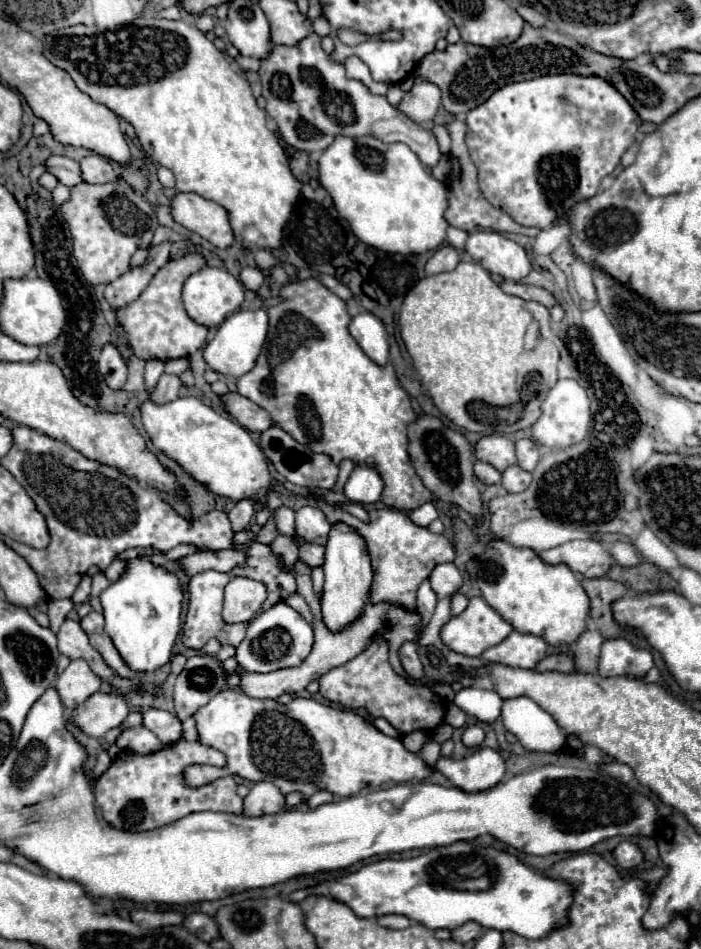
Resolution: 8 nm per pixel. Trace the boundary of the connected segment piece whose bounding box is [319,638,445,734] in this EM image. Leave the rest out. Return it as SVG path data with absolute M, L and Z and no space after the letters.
M375 638L369 648L365 648L365 652L343 666L329 670L319 678L319 684L319 692L327 700L353 710L365 708L373 718L389 720L403 734L409 734L413 730L435 730L445 716L445 704L441 704L435 692L425 686L409 684L393 670L393 666L389 664L389 642L385 638Z

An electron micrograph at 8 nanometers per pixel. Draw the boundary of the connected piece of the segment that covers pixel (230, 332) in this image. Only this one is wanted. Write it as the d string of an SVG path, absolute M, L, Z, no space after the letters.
M263 308L259 310L239 310L239 312L233 312L231 316L225 318L225 322L217 328L217 334L215 338L207 344L203 356L205 356L205 362L215 370L215 372L221 372L221 374L227 374L227 376L233 376L233 378L239 378L243 376L245 372L249 372L261 352L261 346L267 338L267 326L269 326L269 316Z

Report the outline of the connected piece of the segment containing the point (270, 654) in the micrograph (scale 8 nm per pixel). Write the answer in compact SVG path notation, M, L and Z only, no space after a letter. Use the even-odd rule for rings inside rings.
M279 602L273 608L269 608L267 612L261 612L249 624L245 640L237 646L235 660L239 662L239 666L245 672L273 672L273 670L293 668L293 666L301 664L309 656L311 648L313 648L311 624L299 612L295 612L291 606L287 606L285 602ZM267 634L269 634L269 650L265 650L261 646L261 638Z

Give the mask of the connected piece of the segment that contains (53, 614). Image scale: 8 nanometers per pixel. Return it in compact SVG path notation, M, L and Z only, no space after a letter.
M65 598L65 600L49 600L49 604L47 604L47 614L49 614L49 618L51 618L51 632L53 634L57 634L57 628L61 628L61 624L63 624L63 620L65 620L65 616L67 616L67 612L73 608L73 602L69 600L69 598Z

